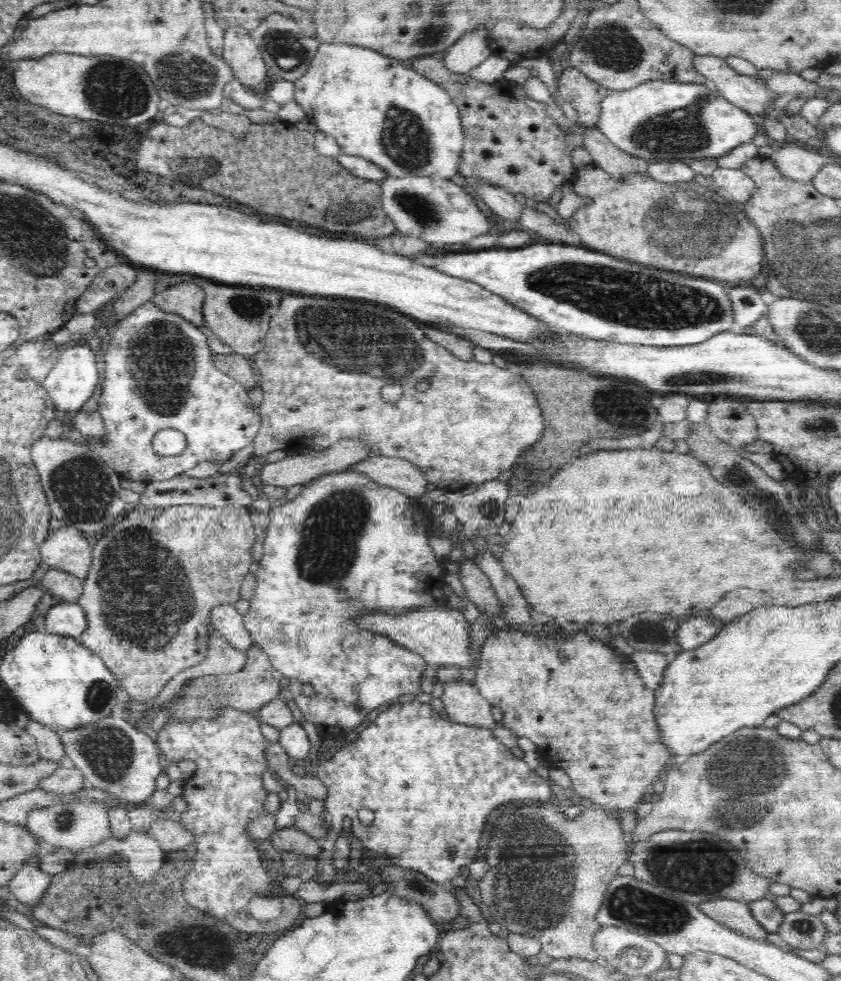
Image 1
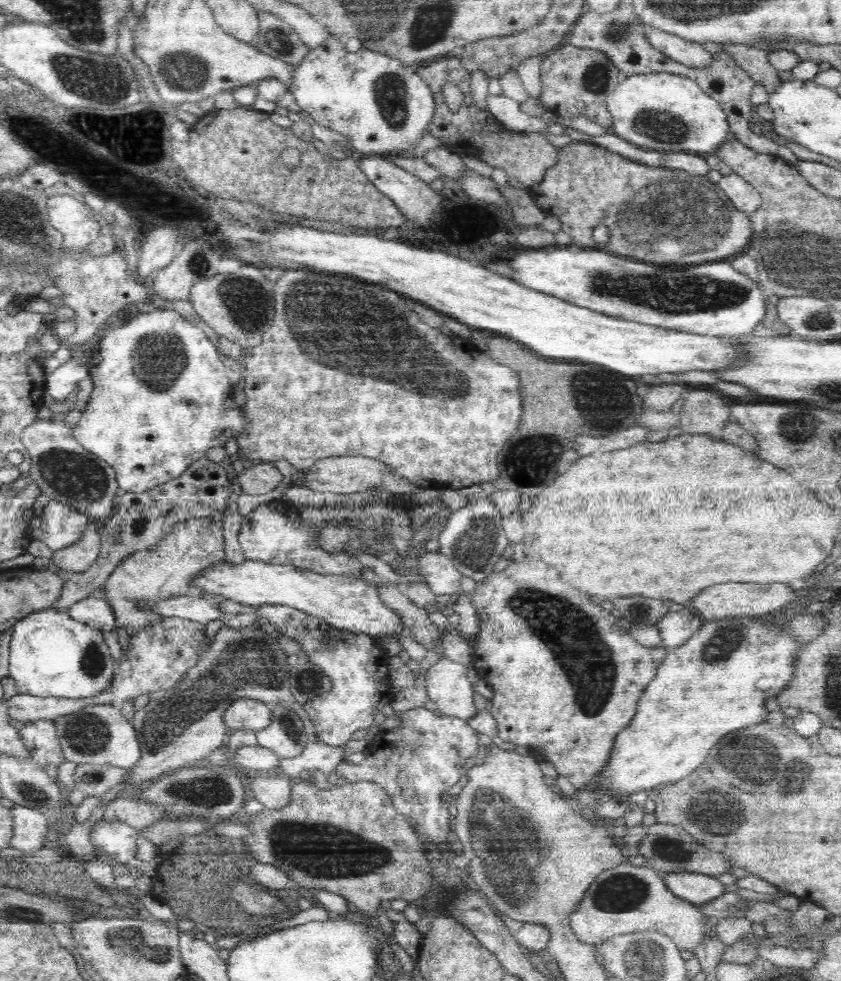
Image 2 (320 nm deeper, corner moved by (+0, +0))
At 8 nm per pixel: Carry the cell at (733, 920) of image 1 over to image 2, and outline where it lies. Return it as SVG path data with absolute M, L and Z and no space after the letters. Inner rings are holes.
M696 872L666 873L666 886L676 896L698 906L726 892L725 885L718 878Z

